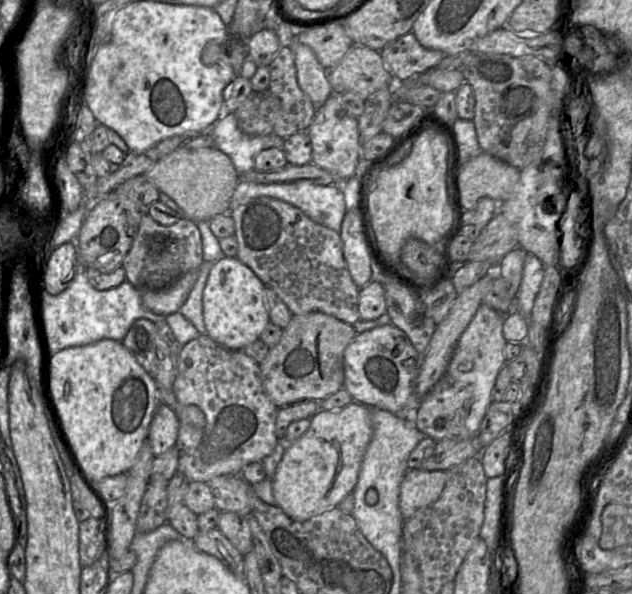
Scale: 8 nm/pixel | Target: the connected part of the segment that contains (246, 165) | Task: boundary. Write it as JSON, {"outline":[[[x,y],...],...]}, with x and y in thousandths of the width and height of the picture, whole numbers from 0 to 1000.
{"outline":[[[370,190],[351,192],[345,204],[323,224],[335,229],[340,247],[366,268],[380,295],[403,285],[403,269],[413,254],[430,247],[446,249],[449,237],[435,224],[421,229],[386,226],[377,214]]]}

